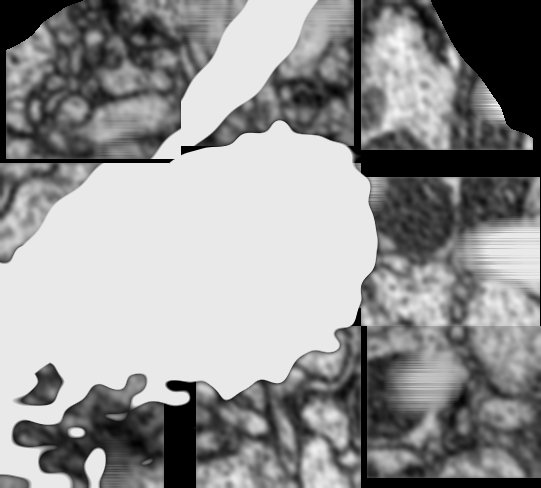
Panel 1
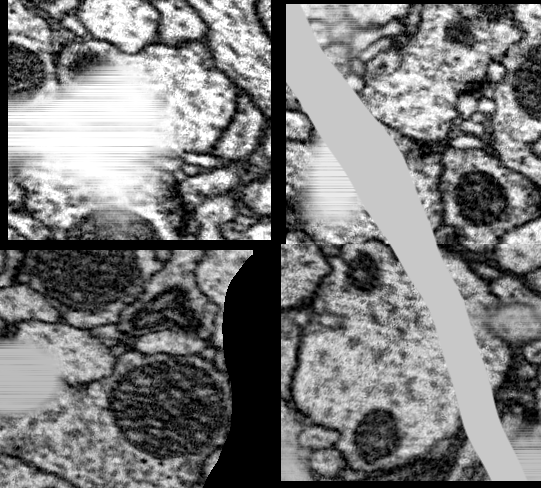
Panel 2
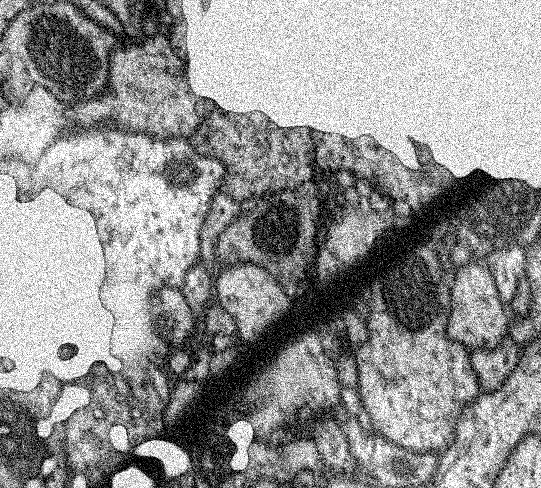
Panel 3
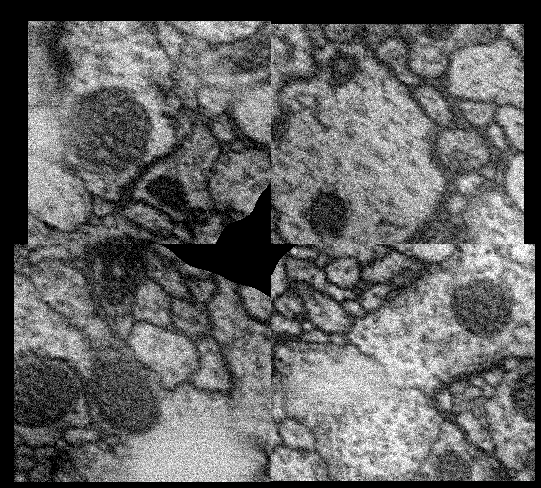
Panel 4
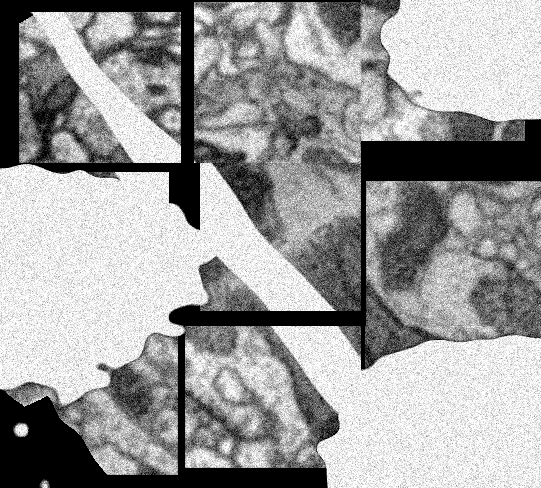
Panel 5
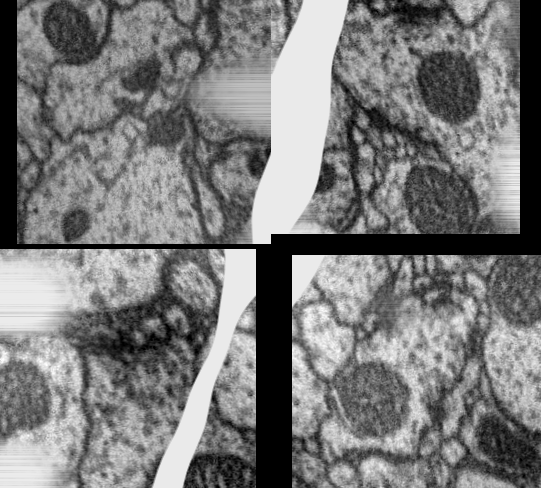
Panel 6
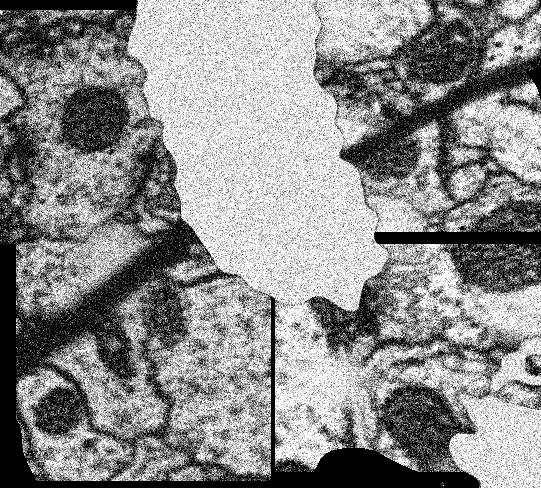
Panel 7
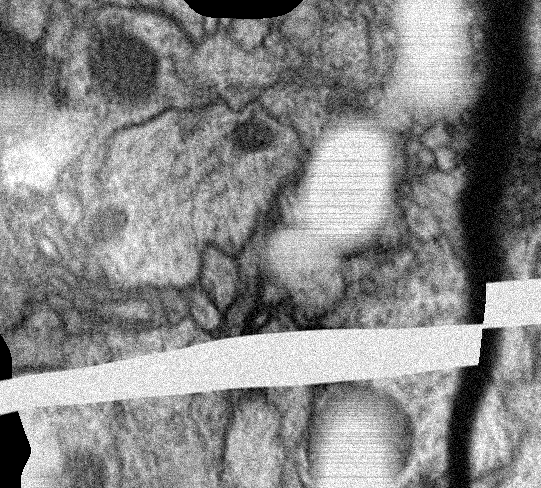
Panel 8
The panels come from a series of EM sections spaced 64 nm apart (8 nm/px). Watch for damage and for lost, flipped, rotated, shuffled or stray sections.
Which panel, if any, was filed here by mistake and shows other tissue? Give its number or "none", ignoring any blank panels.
5

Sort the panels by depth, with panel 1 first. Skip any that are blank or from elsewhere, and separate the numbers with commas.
1, 8, 2, 3, 4, 6, 7

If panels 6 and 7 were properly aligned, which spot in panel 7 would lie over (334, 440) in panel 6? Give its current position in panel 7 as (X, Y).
(432, 197)

